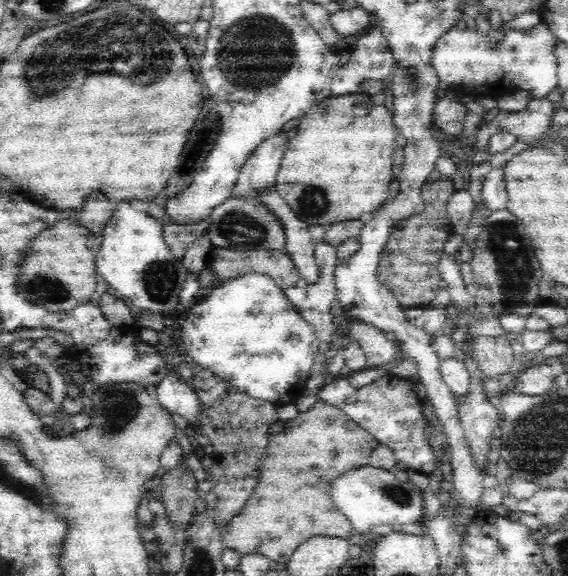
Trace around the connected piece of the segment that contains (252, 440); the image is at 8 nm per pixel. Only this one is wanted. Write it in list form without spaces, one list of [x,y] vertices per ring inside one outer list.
[[[204,369],[199,370],[199,374],[193,377],[189,385],[194,388],[204,409],[202,424],[197,429],[213,442],[213,463],[209,480],[216,496],[216,503],[210,515],[221,538],[220,545],[224,549],[226,546],[222,540],[223,531],[230,526],[233,518],[240,514],[258,483],[261,463],[270,439],[267,429],[277,421],[278,406],[247,397]]]

